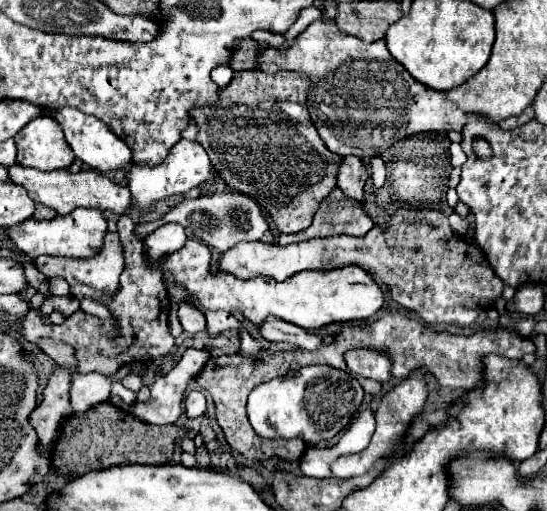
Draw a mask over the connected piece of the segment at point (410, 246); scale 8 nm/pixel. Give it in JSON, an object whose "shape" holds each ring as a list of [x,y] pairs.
{"shape":[[[399,210],[393,216],[393,222],[387,230],[373,228],[367,232],[367,236],[353,238],[353,236],[333,236],[333,238],[317,238],[309,242],[289,244],[289,246],[277,246],[277,244],[263,244],[263,242],[243,242],[235,244],[233,248],[221,252],[219,256],[219,272],[229,272],[241,280],[249,280],[253,276],[269,276],[275,280],[287,280],[297,272],[303,270],[333,270],[343,268],[349,264],[357,264],[375,278],[383,280],[389,290],[391,298],[401,304],[407,310],[417,312],[425,322],[445,322],[455,326],[471,326],[471,322],[477,320],[477,316],[493,306],[493,300],[501,296],[503,282],[497,278],[489,262],[483,258],[479,246],[475,246],[469,240],[463,240],[453,234],[447,216],[443,216],[437,210]]]}

